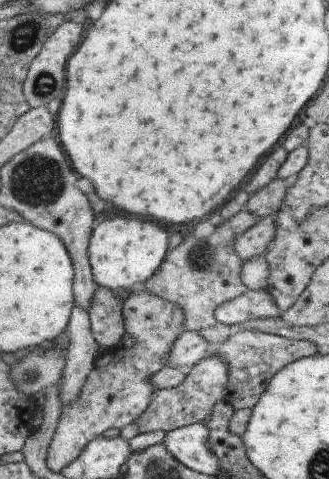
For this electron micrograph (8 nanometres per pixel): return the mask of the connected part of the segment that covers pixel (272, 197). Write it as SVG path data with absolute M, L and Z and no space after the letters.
M274 179L266 187L256 191L247 202L247 211L250 211L256 218L263 219L272 212L279 212L283 205L290 180Z

